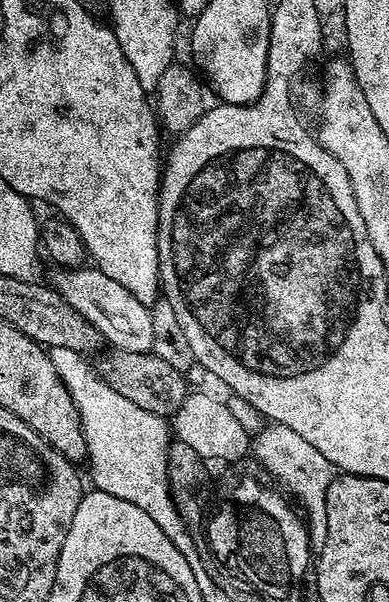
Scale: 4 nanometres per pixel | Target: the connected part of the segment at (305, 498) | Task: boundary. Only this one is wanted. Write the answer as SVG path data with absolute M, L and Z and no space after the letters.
M273 422L267 423L253 437L252 456L255 456L279 480L277 483L297 501L300 508L300 503L302 503L301 511L308 525L311 553L316 554L324 550L324 538L328 538L326 499L328 498L328 486L336 475L334 465L328 462L328 458L324 458L324 454L320 454L320 450L316 450L316 446L311 446L306 439L300 438L296 430Z

